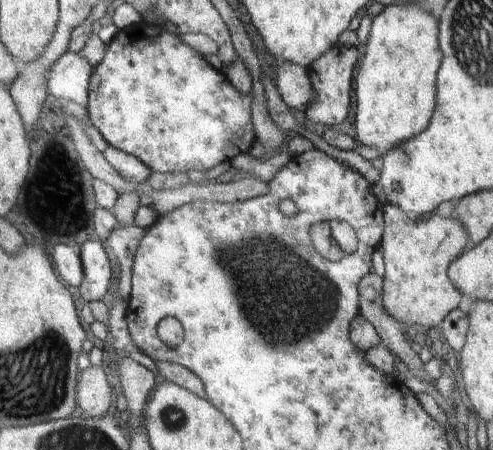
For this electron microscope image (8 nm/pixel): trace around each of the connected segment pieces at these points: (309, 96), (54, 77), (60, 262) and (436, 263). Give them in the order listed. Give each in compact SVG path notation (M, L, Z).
M283 60L277 66L275 80L276 90L287 107L304 112L307 104L313 102L313 90L307 72L301 66Z
M67 52L57 60L49 72L49 93L57 99L65 99L87 107L89 86L94 67L75 52Z
M57 244L51 250L51 258L61 279L72 287L81 288L85 280L85 272L80 254L71 246Z
M393 204L383 205L381 212L383 229L379 238L379 246L381 246L385 266L385 274L382 277L381 306L391 318L397 320L402 328L412 326L417 328L421 334L433 326L439 326L450 310L458 308L461 294L449 282L447 270L451 260L455 260L469 245L469 236L463 224L452 215L443 218L437 212L435 214L432 212L430 218L420 220L416 216L405 214Z

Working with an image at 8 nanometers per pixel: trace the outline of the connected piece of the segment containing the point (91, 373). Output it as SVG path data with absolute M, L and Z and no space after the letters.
M90 366L81 374L77 386L77 404L87 417L101 417L113 406L113 388L105 370L100 366Z

